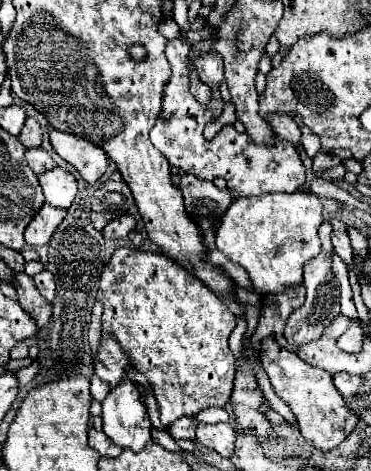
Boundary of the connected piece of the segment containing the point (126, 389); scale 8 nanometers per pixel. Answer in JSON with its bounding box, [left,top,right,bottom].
[102,376,150,452]

